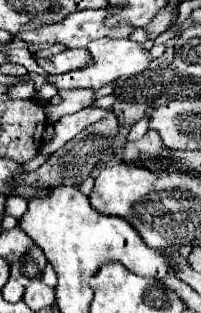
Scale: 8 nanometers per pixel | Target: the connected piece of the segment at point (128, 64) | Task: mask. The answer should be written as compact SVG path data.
M99 38L93 40L87 50L93 56L93 64L87 68L81 68L79 72L67 72L63 76L47 76L49 82L53 82L57 88L91 88L97 90L117 78L129 78L133 74L141 74L143 70L147 70L149 62L151 62L151 52L147 48L143 48L143 44L131 40L131 38L123 38L123 40L115 40L115 38Z

